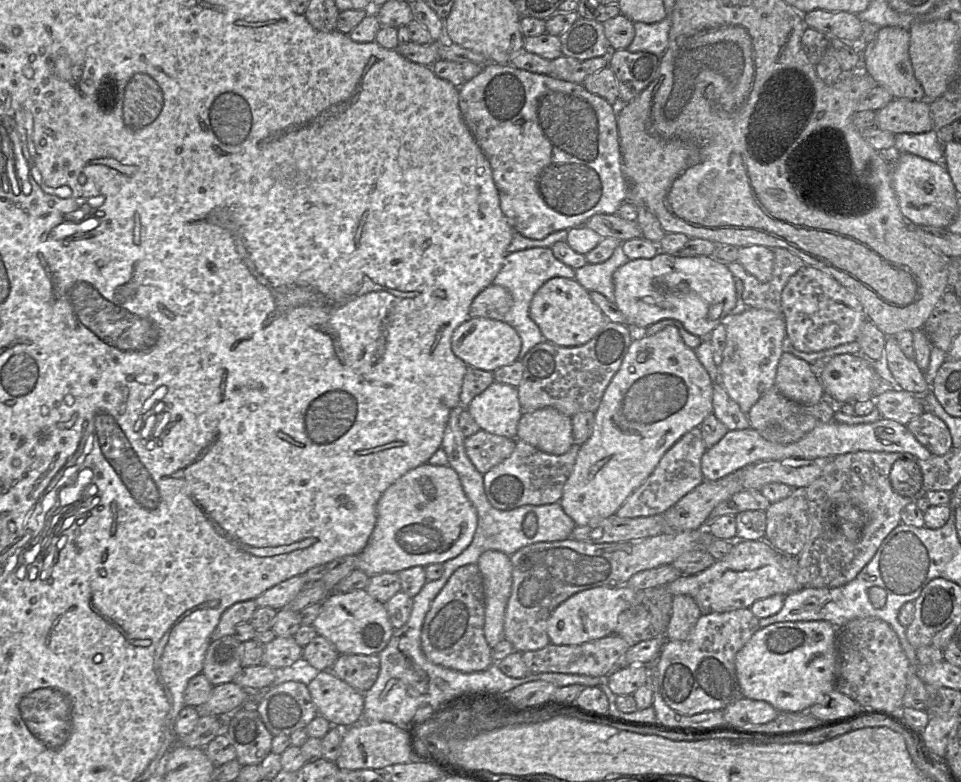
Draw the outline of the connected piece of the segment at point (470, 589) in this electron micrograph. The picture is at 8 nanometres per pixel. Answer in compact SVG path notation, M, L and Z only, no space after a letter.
M477 564L455 570L427 612L421 630L421 649L433 664L472 673L486 670L494 663L484 636L484 586Z

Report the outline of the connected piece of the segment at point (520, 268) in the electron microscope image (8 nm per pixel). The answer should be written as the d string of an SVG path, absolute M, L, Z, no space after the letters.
M534 247L507 254L494 283L506 288L513 298L513 305L504 315L502 321L512 326L522 340L522 347L517 360L521 360L534 346L546 341L541 330L530 317L531 301L537 290L551 278L574 279L575 276L575 270L558 260L550 247Z

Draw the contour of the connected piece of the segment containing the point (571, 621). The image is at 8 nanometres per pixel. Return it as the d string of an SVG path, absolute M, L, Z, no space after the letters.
M621 585L617 587L599 586L578 592L562 602L551 614L547 634L555 645L581 645L604 638L615 632L619 615L639 600L639 593Z

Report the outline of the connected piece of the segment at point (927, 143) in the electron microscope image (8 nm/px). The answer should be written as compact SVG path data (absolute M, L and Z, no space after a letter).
M935 130L920 134L895 134L894 147L900 153L911 153L931 162L943 164L943 148L938 142Z

